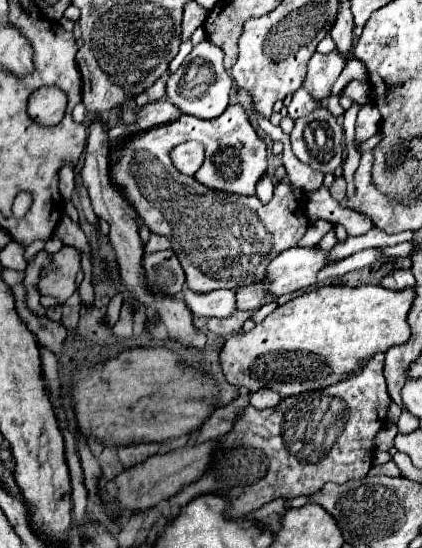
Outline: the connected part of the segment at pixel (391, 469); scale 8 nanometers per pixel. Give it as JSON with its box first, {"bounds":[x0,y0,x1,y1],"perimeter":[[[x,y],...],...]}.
{"bounds":[369,461,401,477],"perimeter":[[[389,461],[380,466],[373,466],[369,472],[370,475],[383,474],[389,477],[400,477],[401,473],[394,461]]]}

